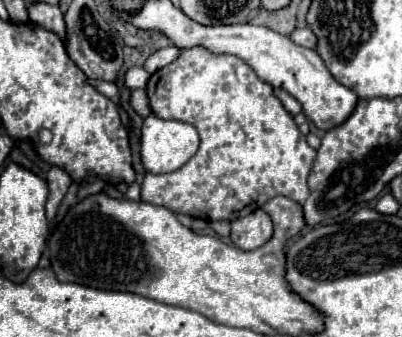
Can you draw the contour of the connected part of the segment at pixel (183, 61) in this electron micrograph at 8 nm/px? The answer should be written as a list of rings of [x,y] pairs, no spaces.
[[[192,47],[180,53],[176,61],[162,67],[148,79],[146,87],[152,113],[160,119],[192,123],[200,135],[200,149],[184,167],[166,175],[146,173],[142,181],[142,201],[168,207],[174,213],[190,217],[208,217],[204,221],[234,221],[256,209],[276,195],[290,197],[298,203],[308,199],[308,173],[316,151],[298,131],[292,115],[282,107],[274,89],[260,81],[254,71],[234,55],[210,55],[204,47]]]

